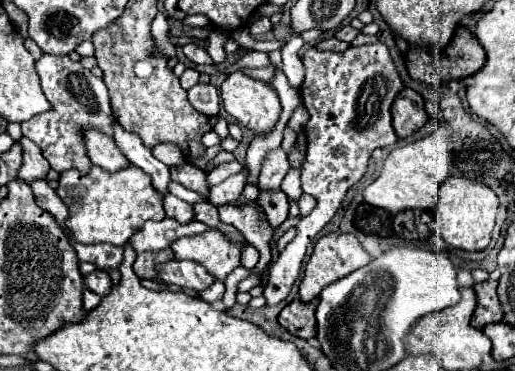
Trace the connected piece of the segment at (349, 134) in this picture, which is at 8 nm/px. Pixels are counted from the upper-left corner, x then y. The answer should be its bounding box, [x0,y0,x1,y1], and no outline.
[263,42,403,306]

